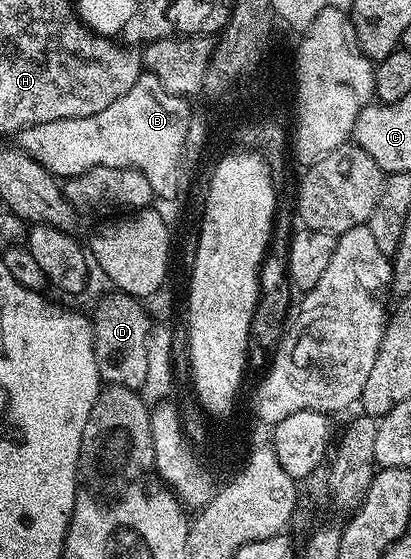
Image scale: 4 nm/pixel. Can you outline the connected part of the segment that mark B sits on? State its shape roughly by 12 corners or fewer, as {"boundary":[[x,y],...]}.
{"boundary":[[142,74],[106,110],[18,146],[57,178],[137,168],[176,188],[187,99]]}

